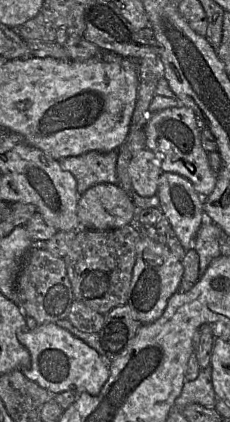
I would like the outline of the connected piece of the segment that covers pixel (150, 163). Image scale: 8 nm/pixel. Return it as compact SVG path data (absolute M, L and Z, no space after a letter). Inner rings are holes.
M143 149L130 160L128 172L133 189L143 197L156 195L158 182L163 172L163 154Z

